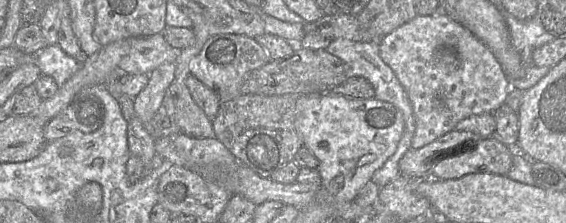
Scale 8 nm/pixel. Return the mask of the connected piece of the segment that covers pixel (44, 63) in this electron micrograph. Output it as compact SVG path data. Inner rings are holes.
M58 44L46 46L32 55L41 75L52 77L58 86L71 78L81 66L76 58L66 54Z

